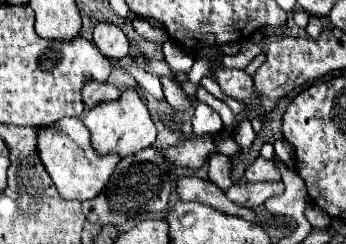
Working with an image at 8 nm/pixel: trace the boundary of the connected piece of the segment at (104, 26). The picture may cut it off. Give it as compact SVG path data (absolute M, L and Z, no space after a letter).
M103 20L95 26L93 42L97 44L97 48L103 54L107 54L113 60L121 60L129 54L129 40L127 40L125 32L109 20Z

